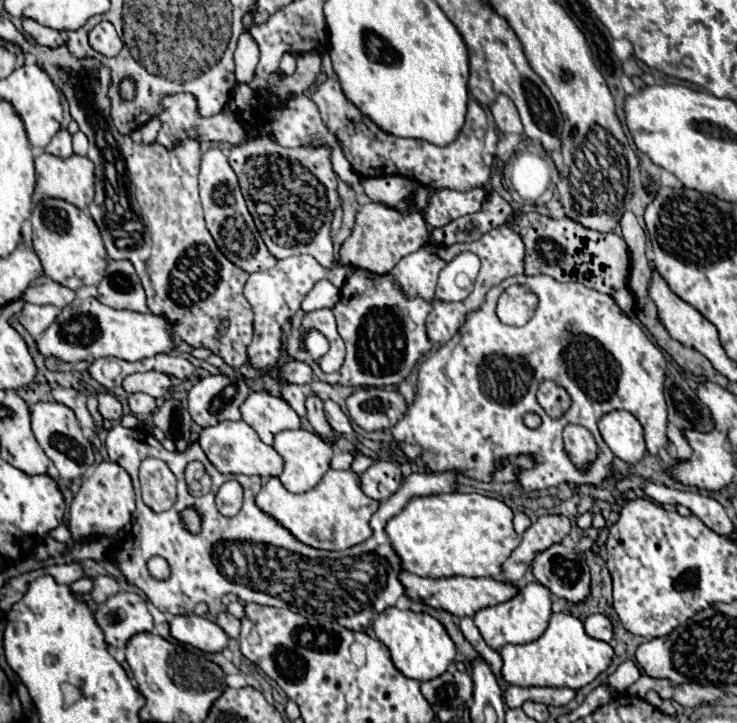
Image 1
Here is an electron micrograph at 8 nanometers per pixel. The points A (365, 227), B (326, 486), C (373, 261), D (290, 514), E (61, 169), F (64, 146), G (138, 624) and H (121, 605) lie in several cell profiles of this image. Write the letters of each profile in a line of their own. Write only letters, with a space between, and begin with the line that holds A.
A C
B D
E
F
G H

